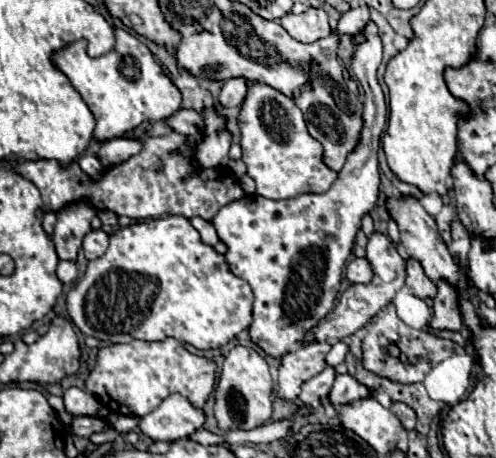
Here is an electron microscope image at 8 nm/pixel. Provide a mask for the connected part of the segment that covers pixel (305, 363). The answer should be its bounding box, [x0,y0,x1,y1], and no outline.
[274,343,330,401]

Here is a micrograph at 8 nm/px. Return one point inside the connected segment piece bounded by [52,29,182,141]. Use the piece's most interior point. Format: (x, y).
(122, 88)

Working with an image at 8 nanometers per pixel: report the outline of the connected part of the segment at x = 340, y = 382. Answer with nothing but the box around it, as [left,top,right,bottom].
[330,375,372,407]

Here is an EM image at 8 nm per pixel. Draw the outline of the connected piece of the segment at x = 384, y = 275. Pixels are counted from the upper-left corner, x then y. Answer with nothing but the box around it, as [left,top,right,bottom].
[304,233,406,343]

